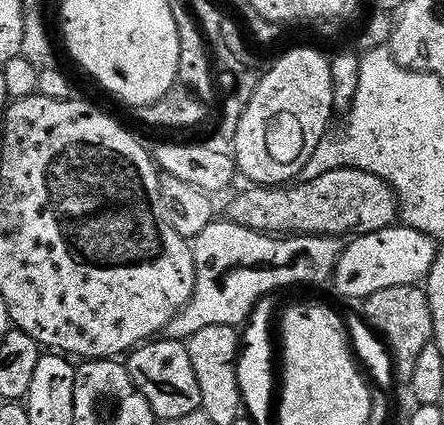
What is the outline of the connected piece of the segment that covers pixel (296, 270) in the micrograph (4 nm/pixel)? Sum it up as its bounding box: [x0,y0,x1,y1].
[164,218,343,342]

